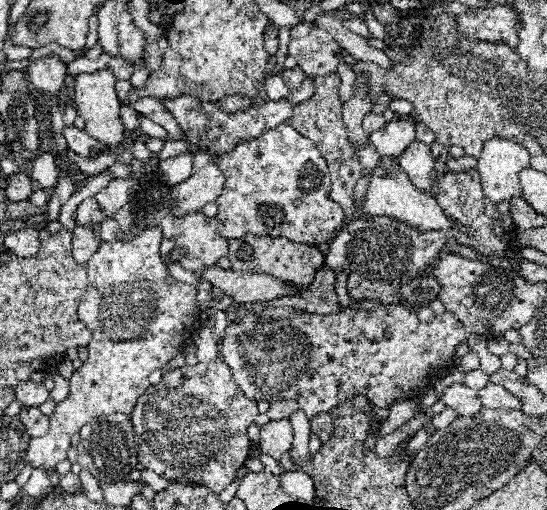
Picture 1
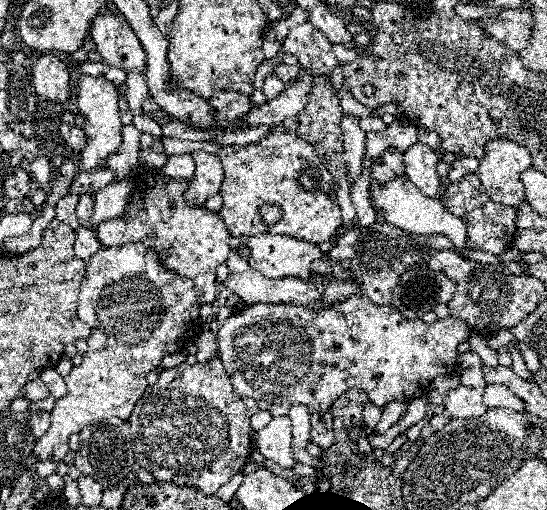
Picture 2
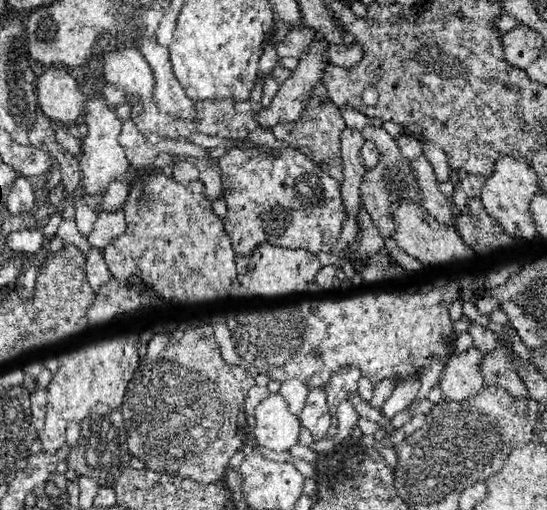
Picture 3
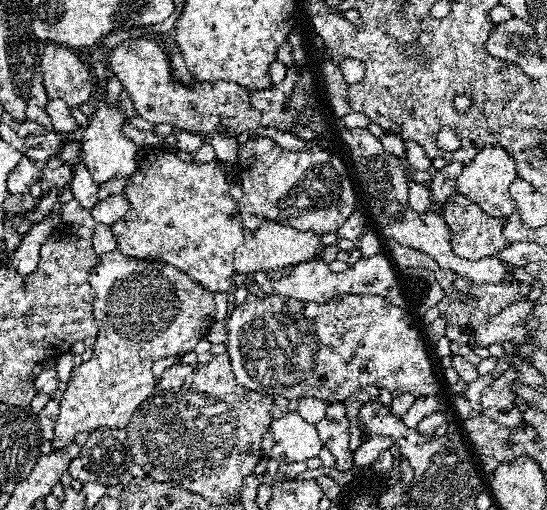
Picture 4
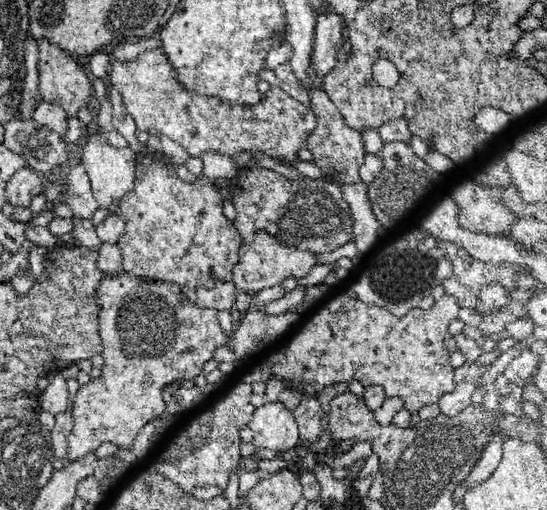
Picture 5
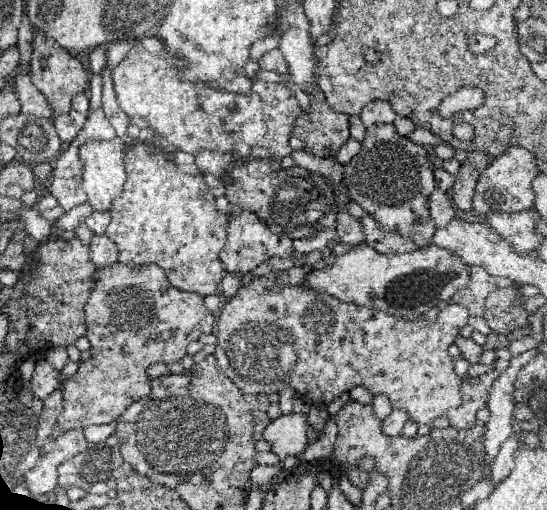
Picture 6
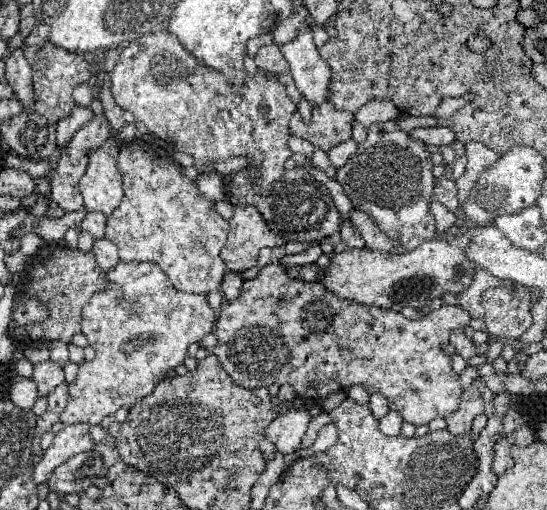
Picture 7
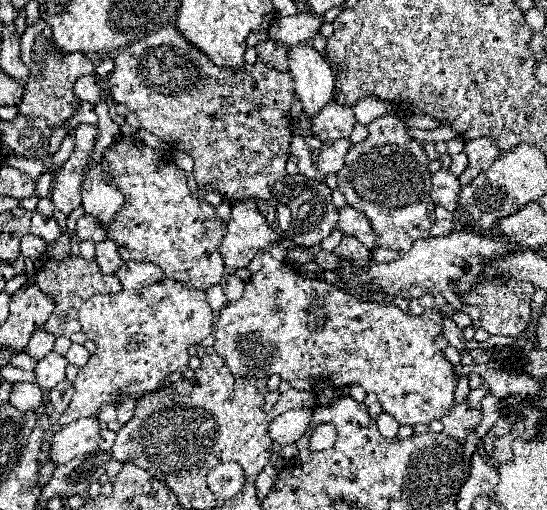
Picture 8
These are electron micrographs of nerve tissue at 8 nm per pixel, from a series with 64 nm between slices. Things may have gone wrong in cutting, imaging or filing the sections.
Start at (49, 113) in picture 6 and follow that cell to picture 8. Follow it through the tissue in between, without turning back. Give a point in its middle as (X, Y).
(10, 60)

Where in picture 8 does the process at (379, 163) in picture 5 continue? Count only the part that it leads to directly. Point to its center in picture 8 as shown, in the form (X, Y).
(333, 155)

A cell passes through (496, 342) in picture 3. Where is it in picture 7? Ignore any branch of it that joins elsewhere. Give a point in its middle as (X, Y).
(464, 347)

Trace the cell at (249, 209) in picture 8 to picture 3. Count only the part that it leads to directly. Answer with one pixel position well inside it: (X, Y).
(274, 274)

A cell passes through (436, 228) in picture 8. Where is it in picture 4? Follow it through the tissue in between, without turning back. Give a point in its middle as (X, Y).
(419, 195)

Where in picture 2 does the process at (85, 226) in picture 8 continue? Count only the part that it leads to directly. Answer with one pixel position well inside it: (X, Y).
(109, 203)

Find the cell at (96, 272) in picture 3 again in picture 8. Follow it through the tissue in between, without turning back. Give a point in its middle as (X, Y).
(106, 254)

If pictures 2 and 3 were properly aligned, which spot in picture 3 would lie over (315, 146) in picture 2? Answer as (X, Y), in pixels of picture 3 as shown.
(316, 152)

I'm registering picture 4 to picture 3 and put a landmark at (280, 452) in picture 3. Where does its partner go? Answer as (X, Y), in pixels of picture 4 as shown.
(297, 467)

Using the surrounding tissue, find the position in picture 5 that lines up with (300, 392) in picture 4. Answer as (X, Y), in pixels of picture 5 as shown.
(276, 382)

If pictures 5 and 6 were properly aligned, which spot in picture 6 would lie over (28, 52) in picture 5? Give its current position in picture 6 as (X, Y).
(24, 48)

